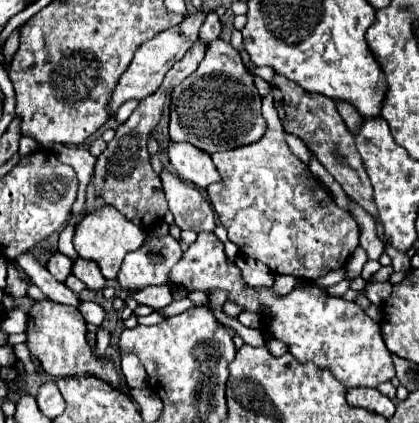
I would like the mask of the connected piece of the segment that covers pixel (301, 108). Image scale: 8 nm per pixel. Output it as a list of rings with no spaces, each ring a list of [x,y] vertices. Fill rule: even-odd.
[[[280,74],[274,76],[270,86],[272,86],[274,104],[276,104],[276,110],[280,114],[284,130],[302,138],[316,152],[322,166],[336,178],[336,182],[340,182],[344,192],[376,218],[376,206],[372,200],[370,180],[368,180],[366,170],[362,166],[360,154],[356,152],[354,138],[352,138],[350,130],[346,128],[342,116],[338,114],[334,100],[328,96],[322,96],[322,94],[312,94],[312,92],[304,90],[302,86],[296,86],[296,82],[292,82]]]

